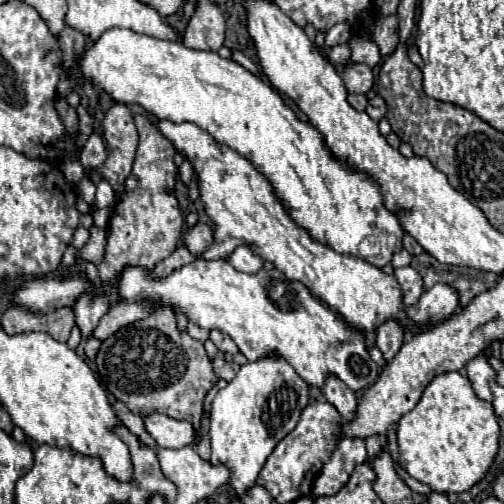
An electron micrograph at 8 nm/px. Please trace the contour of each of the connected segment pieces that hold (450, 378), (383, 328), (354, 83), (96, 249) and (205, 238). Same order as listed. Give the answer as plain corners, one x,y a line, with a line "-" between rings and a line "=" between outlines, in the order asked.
446,372
436,376
424,390
420,402
414,410
398,420
398,448
400,466
418,482
430,486
434,492
466,492
478,484
490,470
498,454
500,426
494,408
474,394
474,388
466,376
460,372
=
390,318
378,326
376,334
376,346
382,350
386,360
392,360
404,342
404,330
400,328
400,322
=
352,64
350,68
348,66
340,68
340,76
348,92
354,92
354,94
366,94
374,84
372,68
368,68
366,64
=
90,228
90,238
80,250
80,257
86,262
100,264
104,258
105,246
107,242
107,231
104,228
=
196,224
184,236
184,246
198,256
210,246
210,240
212,240
212,230
206,224

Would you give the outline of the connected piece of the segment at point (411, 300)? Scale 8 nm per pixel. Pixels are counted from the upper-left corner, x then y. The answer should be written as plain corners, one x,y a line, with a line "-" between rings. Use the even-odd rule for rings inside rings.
406,266
406,268
396,268
394,278
398,280
398,284
402,288
404,306
416,304
424,292
424,282
422,282
420,274
412,266

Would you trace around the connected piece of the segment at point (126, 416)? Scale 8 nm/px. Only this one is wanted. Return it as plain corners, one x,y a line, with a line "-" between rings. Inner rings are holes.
114,402
114,408
116,408
116,412
118,412
118,418
126,424
126,428
128,428
144,446
156,448
156,440
146,432
144,422
142,422
142,418
140,418
138,414
130,412
130,410
126,408
126,404
122,404
122,402

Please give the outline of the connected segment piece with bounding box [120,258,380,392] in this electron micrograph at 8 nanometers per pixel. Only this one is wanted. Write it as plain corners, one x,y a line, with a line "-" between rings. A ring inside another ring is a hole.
198,258
194,264
174,270
164,280
152,280
148,270
128,266
122,272
120,296
122,296
122,300
152,298
152,300
160,300
164,306
180,308
200,328
208,328
208,330
218,328
224,334
228,334
236,342
240,352
248,358
248,362
256,362
266,356
282,356
296,370
296,374
312,388
324,388
326,380
330,376
336,376
350,390
362,392
362,390
370,388
380,374
378,366
374,364
374,360
368,354
364,332
348,326
330,306
326,306
322,300
312,296
310,290
302,282
288,280
280,270
264,270
262,268
258,274
244,274
244,272
238,272
234,266
230,266
226,260

